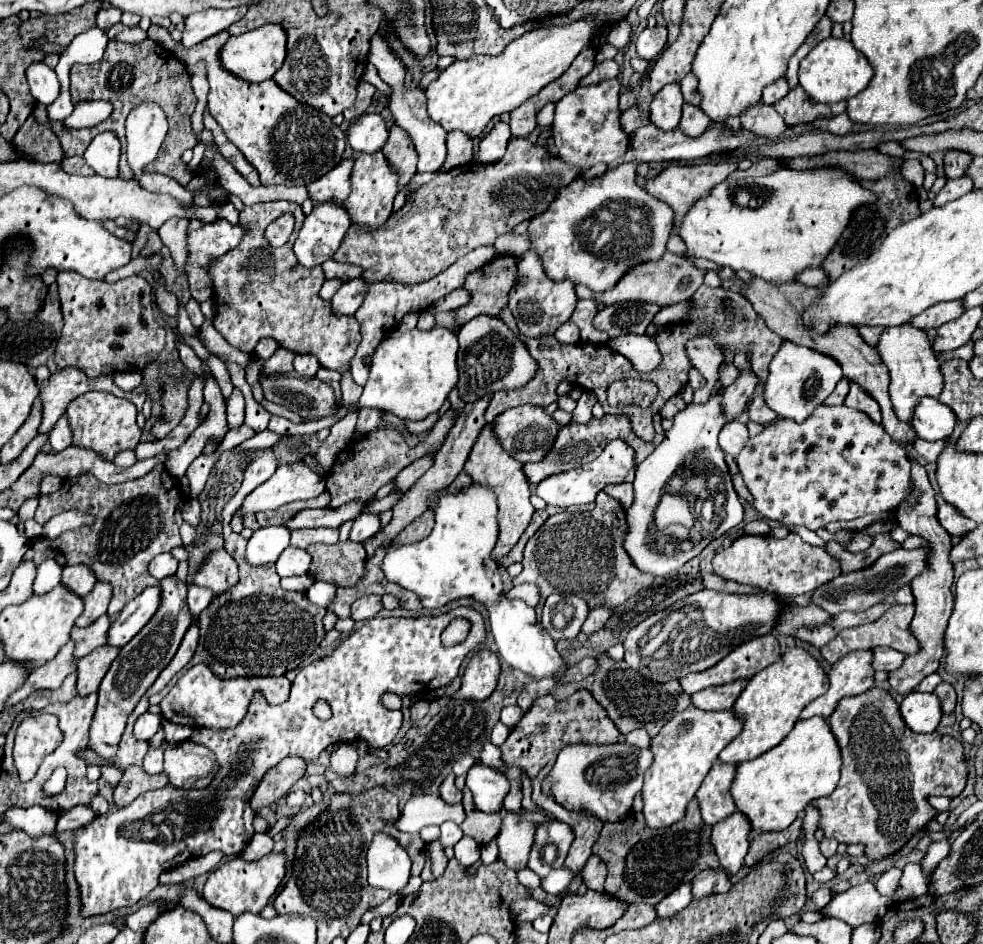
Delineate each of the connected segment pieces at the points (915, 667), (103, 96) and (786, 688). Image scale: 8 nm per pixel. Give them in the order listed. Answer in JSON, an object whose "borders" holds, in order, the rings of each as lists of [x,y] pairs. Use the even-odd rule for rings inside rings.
{"borders":[[[[910,460],[912,462],[912,482],[914,482],[914,496],[908,504],[900,506],[896,510],[896,518],[900,522],[900,528],[904,528],[910,536],[920,536],[924,538],[928,544],[924,546],[928,550],[928,564],[926,568],[910,582],[910,588],[912,588],[912,594],[916,598],[916,614],[912,618],[912,624],[910,624],[910,632],[916,636],[918,644],[920,644],[920,650],[916,654],[910,654],[904,658],[902,666],[898,670],[892,670],[888,672],[888,682],[890,682],[890,688],[896,692],[896,694],[910,694],[912,690],[916,690],[916,686],[932,672],[938,670],[940,666],[940,658],[944,654],[942,650],[942,636],[944,636],[944,630],[946,630],[946,624],[948,624],[948,618],[954,610],[954,596],[952,596],[952,580],[954,580],[954,570],[952,570],[952,562],[950,562],[950,536],[948,532],[940,526],[940,522],[936,520],[936,498],[934,498],[934,490],[928,482],[928,476],[926,476],[926,470],[916,462],[916,460]]],[[[146,38],[138,44],[110,40],[100,62],[90,64],[90,66],[72,66],[70,94],[72,94],[74,104],[78,104],[82,100],[108,100],[108,102],[112,102],[114,112],[112,112],[112,118],[108,118],[104,124],[78,130],[78,136],[76,134],[62,136],[60,142],[62,142],[64,156],[82,156],[84,150],[88,148],[88,142],[102,130],[114,130],[124,144],[124,120],[126,120],[128,112],[132,110],[132,106],[138,106],[142,100],[154,100],[168,114],[170,130],[164,140],[164,146],[160,148],[158,158],[146,166],[145,172],[172,176],[182,186],[186,186],[190,182],[192,174],[188,174],[186,164],[180,160],[180,156],[184,150],[196,146],[196,136],[192,134],[192,128],[190,128],[190,116],[196,106],[196,96],[192,92],[192,84],[190,84],[186,66],[170,50],[162,48],[160,44],[152,42],[150,38]],[[184,116],[186,116],[186,128],[184,128]]],[[[792,648],[778,662],[756,674],[756,678],[752,678],[746,684],[746,688],[734,702],[732,710],[744,720],[744,726],[742,732],[732,740],[732,744],[728,744],[720,752],[718,760],[740,764],[768,752],[770,748],[780,744],[786,738],[786,734],[794,728],[804,706],[822,696],[826,690],[828,690],[828,674],[820,668],[820,664],[806,650]]]]}

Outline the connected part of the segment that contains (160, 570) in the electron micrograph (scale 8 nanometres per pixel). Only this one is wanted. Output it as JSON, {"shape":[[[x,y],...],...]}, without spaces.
{"shape":[[[164,552],[164,554],[156,556],[156,558],[150,562],[148,572],[150,572],[150,576],[154,576],[156,580],[162,580],[162,578],[166,578],[166,576],[172,576],[172,574],[176,572],[176,568],[178,568],[178,560],[174,560],[172,554]]]}

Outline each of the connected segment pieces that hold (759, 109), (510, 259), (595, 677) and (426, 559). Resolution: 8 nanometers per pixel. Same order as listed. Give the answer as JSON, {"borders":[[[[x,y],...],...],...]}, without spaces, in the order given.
{"borders":[[[[758,102],[756,106],[750,106],[750,110],[744,110],[740,114],[740,124],[752,132],[758,132],[760,136],[776,136],[784,134],[784,120],[774,110],[774,106],[766,106]]],[[[498,254],[496,258],[492,258],[488,264],[472,270],[462,288],[470,294],[470,302],[456,308],[456,316],[454,316],[454,332],[460,330],[460,326],[464,326],[468,320],[480,316],[480,314],[486,314],[486,316],[494,316],[494,318],[500,318],[500,310],[508,304],[508,292],[510,288],[514,288],[518,284],[518,258],[516,256],[510,256],[510,254]]],[[[600,654],[596,656],[596,660],[598,668],[594,670],[594,674],[584,678],[576,686],[578,690],[586,688],[596,698],[596,702],[600,702],[600,706],[608,712],[610,720],[622,734],[628,734],[636,728],[644,728],[654,738],[674,714],[690,706],[690,696],[680,690],[680,684],[676,680],[668,680],[664,684],[648,680],[640,672],[630,670],[624,660],[612,660],[608,654]]],[[[470,484],[460,492],[436,490],[428,498],[428,510],[434,512],[434,528],[420,542],[406,546],[392,546],[392,540],[384,542],[386,556],[380,562],[384,578],[410,590],[418,596],[424,608],[442,608],[458,598],[474,598],[486,606],[490,632],[498,646],[498,656],[534,676],[536,680],[562,676],[568,666],[554,648],[554,640],[542,628],[534,608],[524,600],[510,600],[502,590],[502,578],[498,562],[492,558],[492,550],[498,538],[498,498],[490,486]]]]}

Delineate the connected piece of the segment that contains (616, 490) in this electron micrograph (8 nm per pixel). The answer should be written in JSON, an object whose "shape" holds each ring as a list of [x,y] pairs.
{"shape":[[[618,484],[618,486],[606,486],[604,488],[606,494],[610,494],[614,500],[618,500],[626,510],[632,506],[634,500],[634,492],[632,492],[632,484]]]}

